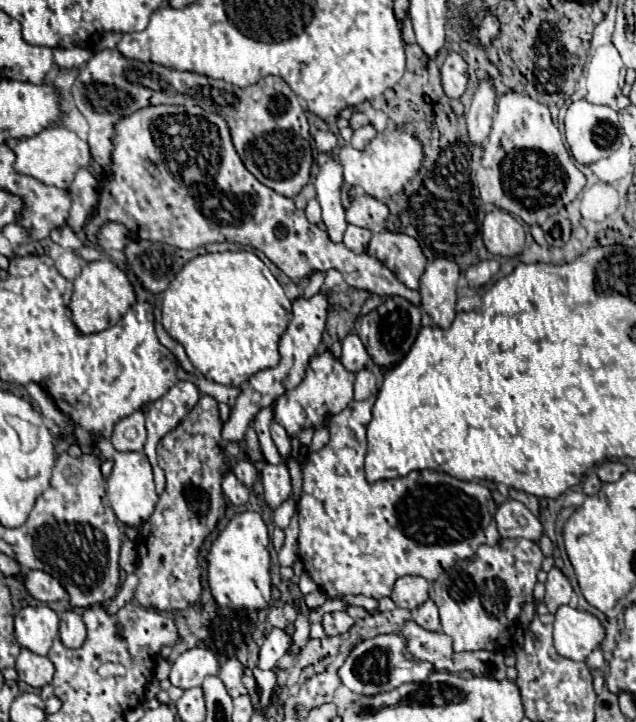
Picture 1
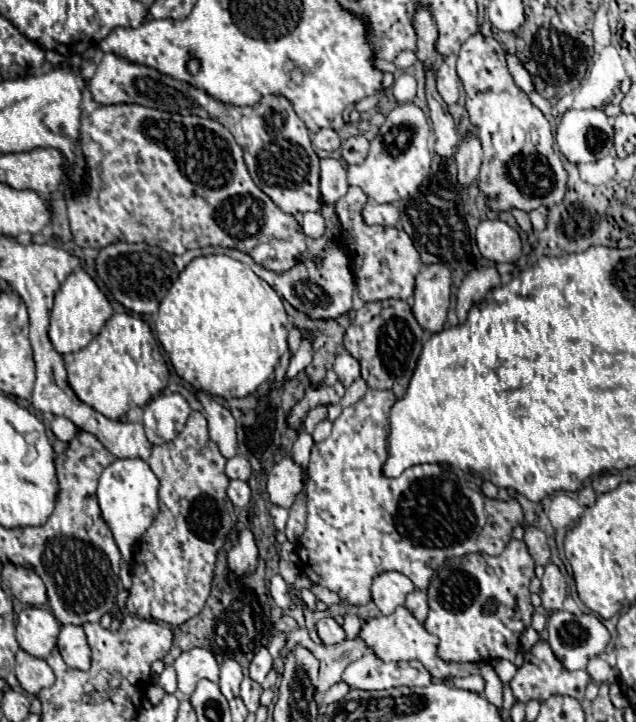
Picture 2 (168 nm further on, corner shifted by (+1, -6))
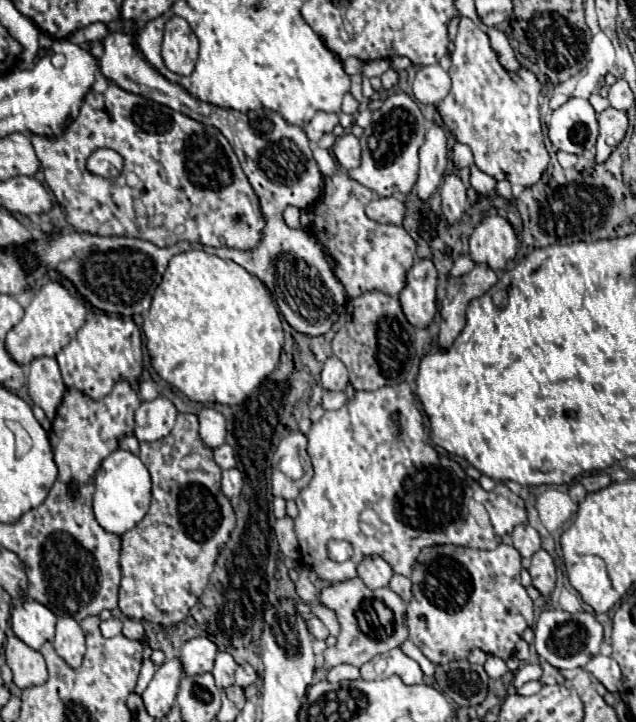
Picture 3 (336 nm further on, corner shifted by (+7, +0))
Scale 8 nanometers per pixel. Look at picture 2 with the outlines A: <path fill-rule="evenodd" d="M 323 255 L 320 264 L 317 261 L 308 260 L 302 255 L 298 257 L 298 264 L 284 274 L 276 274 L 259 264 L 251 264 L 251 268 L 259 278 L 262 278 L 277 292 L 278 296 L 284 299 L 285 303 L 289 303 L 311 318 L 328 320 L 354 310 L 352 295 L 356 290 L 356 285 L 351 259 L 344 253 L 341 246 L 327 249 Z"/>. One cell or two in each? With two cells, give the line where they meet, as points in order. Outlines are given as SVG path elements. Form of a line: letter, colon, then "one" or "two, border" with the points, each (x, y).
A: one

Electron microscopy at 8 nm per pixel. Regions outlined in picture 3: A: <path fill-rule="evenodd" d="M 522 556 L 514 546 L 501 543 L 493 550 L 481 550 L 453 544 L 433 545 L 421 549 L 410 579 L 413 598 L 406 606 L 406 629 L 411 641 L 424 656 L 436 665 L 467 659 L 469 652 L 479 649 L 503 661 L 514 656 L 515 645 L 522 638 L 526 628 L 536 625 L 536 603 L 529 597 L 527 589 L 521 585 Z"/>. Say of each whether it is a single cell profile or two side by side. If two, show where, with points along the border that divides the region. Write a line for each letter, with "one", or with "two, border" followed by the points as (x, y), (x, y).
A: one

